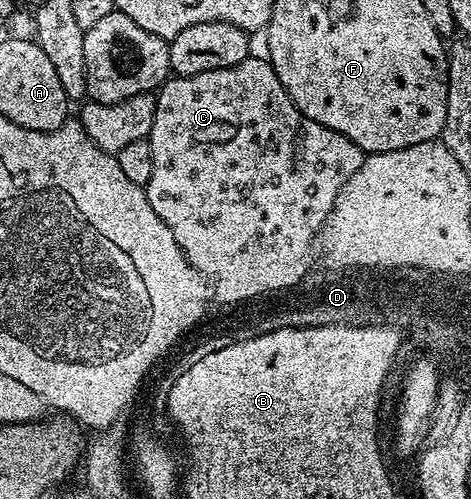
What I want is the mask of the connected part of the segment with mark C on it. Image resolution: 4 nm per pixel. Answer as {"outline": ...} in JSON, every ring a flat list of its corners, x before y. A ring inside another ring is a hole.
{"outline":[[249,58,238,62,238,66,210,70,206,74,169,78,160,85,155,98,154,126,150,137,154,154,154,174,146,185,148,201,154,214,158,214,158,218,162,218,166,226,170,226,170,234,174,234,174,242,178,244,188,263,200,274,217,279,217,291,220,292,221,299,239,299,263,288,289,284,296,280,305,265,309,237,312,232,324,227,342,186,346,186,358,166,362,166,366,154,358,146,354,146,354,142,350,142,346,134,338,134,338,130,330,130,330,126,322,126,303,116,298,106,294,106,290,94,286,94,282,82,278,82,278,74,274,74,271,64,264,58]]}

